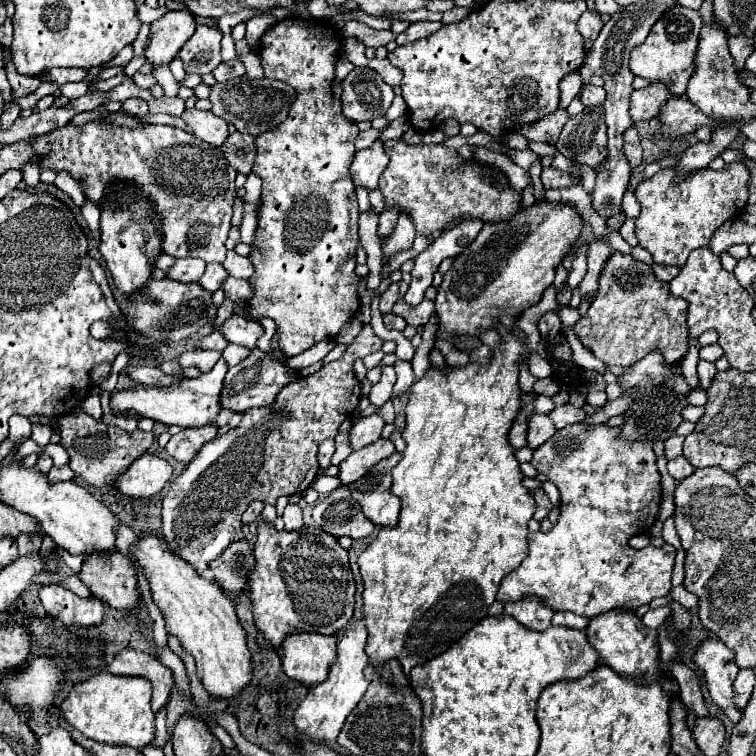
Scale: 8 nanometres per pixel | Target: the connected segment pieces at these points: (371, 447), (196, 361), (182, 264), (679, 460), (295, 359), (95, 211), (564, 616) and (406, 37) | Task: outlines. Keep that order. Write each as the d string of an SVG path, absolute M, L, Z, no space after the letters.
M379 438L373 444L367 444L361 450L351 452L339 464L341 484L351 484L351 482L359 480L361 476L365 476L371 470L371 466L375 466L379 460L391 456L393 450L395 450L395 446L393 446L393 442L389 438Z
M195 350L195 352L185 352L179 357L179 364L183 368L187 366L197 366L203 372L209 372L211 366L215 366L215 362L221 358L221 352L217 350Z
M179 258L173 268L167 270L167 276L171 276L173 280L179 282L199 282L199 278L205 272L207 262L199 260L199 258Z
M677 456L677 458L673 458L673 460L667 462L667 470L669 470L669 474L671 474L675 480L683 480L683 478L687 478L695 468L693 468L691 464L687 464L687 458L685 458L685 456Z
M323 340L323 342L315 344L315 346L307 348L305 352L301 352L301 354L297 354L297 356L291 356L289 366L291 366L291 368L295 368L295 370L309 368L309 366L313 366L315 362L323 360L323 358L325 358L325 354L327 354L329 350L333 350L333 346L335 346L335 340Z
M85 198L85 204L83 204L81 212L83 212L83 218L85 218L85 222L89 224L95 240L99 242L99 206L93 204L89 198Z
M555 612L553 616L553 624L563 624L563 626L569 626L569 628L577 628L577 630L583 630L587 626L587 618L585 616L579 616L575 612Z
M413 22L405 32L401 32L397 36L397 44L407 44L419 38L427 38L431 34L435 34L443 24L441 22Z

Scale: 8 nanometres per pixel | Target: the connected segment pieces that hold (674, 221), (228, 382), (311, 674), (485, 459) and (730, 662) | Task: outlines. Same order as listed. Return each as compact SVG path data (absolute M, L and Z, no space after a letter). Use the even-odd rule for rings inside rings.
M731 162L719 172L703 168L687 176L679 176L673 166L659 170L635 188L635 196L641 204L639 220L635 218L639 246L649 250L659 264L683 266L695 248L709 244L713 232L725 220L741 216L749 198L749 178L751 172L743 162Z
M253 348L251 354L243 362L239 362L233 368L229 368L229 372L225 376L225 382L223 382L223 392L221 392L223 408L245 412L245 410L255 408L255 406L267 406L267 404L271 404L275 400L279 390L285 384L289 384L291 380L293 378L289 378L285 374L281 362L277 358L273 358L271 354L263 352L261 348Z
M291 634L279 654L287 676L311 688L327 680L337 658L337 638L321 634Z
M499 328L499 334L503 336L503 346L499 350L493 350L493 360L487 366L479 366L475 362L469 362L465 368L449 368L447 374L439 372L437 368L431 368L421 380L417 380L411 386L411 394L409 394L409 404L405 408L407 414L407 426L403 430L403 438L407 442L407 448L403 452L403 458L399 460L399 464L393 468L393 488L391 492L395 496L401 496L401 514L399 514L399 522L397 526L389 528L381 528L379 534L375 536L375 540L361 552L359 556L359 568L361 568L361 576L365 582L365 592L363 592L363 620L369 632L369 640L367 640L367 654L371 658L373 666L383 666L389 660L397 660L405 672L405 676L409 676L409 672L415 666L421 666L425 662L429 662L431 658L439 656L441 652L445 652L451 644L455 644L469 628L473 628L479 620L483 620L487 616L489 606L495 602L495 594L499 588L501 578L511 572L513 568L519 566L519 562L527 556L527 522L531 520L533 512L535 512L535 502L531 500L531 496L527 494L527 488L521 486L521 470L519 470L519 462L515 458L515 450L511 448L511 444L507 442L507 432L513 424L513 418L517 414L517 410L521 408L519 402L519 370L517 364L523 358L529 358L523 342L525 338L521 336L519 340L513 338L513 334L509 334L509 330ZM403 572L415 572L411 574L411 582L405 584Z
M709 638L699 646L693 660L707 678L707 688L713 702L721 710L735 708L733 682L739 672L739 666L735 664L735 652L731 652L731 648L727 648L719 638Z

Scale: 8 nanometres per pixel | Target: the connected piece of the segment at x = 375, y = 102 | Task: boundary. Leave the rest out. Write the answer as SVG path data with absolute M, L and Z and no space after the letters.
M367 66L353 68L349 76L341 82L341 86L343 114L351 122L381 118L395 98L393 88Z

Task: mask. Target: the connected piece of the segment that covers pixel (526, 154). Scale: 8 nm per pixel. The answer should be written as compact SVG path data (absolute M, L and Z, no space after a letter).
M515 150L513 154L511 154L511 158L513 158L513 162L517 162L521 168L525 168L525 170L529 170L535 162L539 162L541 158L535 154L535 152L531 152L531 150L523 150L523 152L519 152L519 150Z

